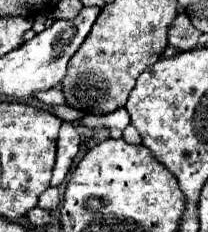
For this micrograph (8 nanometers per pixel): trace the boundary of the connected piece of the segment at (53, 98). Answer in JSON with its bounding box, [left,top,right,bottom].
[37,88,65,105]

